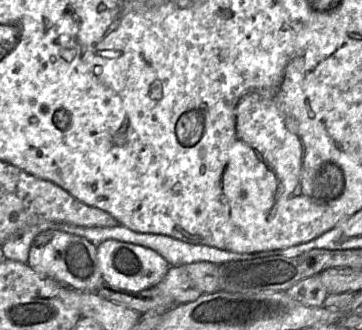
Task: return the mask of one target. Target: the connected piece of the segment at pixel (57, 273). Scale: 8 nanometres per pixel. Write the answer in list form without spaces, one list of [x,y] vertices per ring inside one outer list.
[[[47,229],[39,233],[31,244],[27,264],[37,273],[79,291],[95,293],[105,284],[98,264],[97,247],[86,238],[68,232]]]

